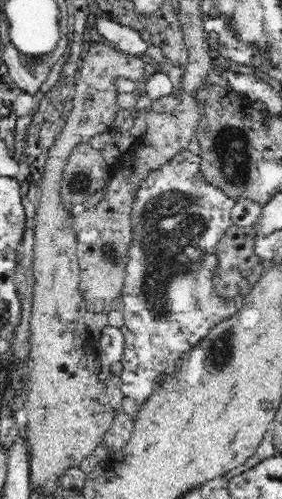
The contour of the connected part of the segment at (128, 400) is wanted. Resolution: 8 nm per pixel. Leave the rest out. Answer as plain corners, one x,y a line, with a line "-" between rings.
188,148
176,151
156,169
150,169
139,180
130,211
131,238
126,245
127,265
124,283
121,289
123,299
123,319
121,327
125,345
121,363
122,408
130,415
138,409
148,395
154,377
160,371
170,371
183,352
190,351
192,345
206,338
210,327
235,312
234,299
218,297
212,290
210,279
212,268
217,259
214,257
214,245
231,227
231,210
235,202
227,200
218,188
210,186
204,180
198,180
196,173
201,166
201,155
194,154

